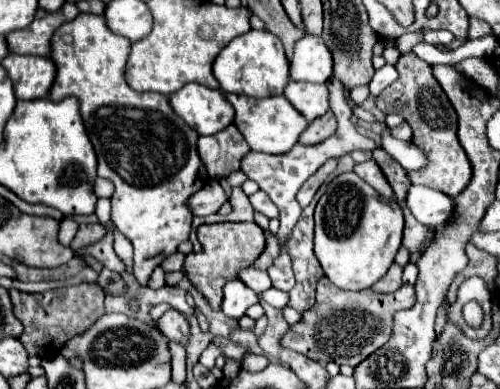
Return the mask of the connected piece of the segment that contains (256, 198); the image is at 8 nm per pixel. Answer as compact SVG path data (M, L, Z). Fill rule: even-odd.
M257 191L257 193L253 193L249 199L251 199L251 205L253 205L253 209L255 209L255 211L261 211L261 213L263 213L263 215L267 215L269 219L279 215L279 213L277 213L277 207L271 203L271 199L267 197L267 193L263 193L263 191Z

